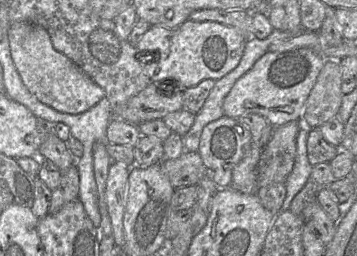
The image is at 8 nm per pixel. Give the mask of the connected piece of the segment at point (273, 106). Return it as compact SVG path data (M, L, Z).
M309 48L288 52L266 52L235 82L224 98L224 116L241 118L247 114L259 114L273 127L299 121L308 95L325 61L326 59Z

